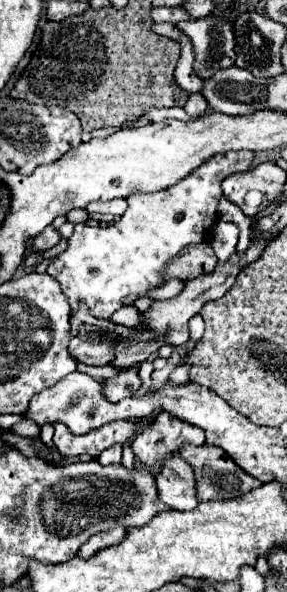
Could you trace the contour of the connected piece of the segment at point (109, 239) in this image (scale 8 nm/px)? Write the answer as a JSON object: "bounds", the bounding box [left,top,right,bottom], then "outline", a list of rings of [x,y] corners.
{"bounds":[47,151,255,320],"outline":[[[247,151],[215,155],[169,189],[129,195],[129,207],[113,227],[75,225],[69,249],[55,257],[47,269],[47,273],[59,281],[69,299],[71,311],[75,311],[77,303],[83,301],[95,317],[109,320],[117,309],[123,307],[121,301],[125,297],[139,297],[145,291],[157,289],[161,285],[165,263],[187,245],[205,241],[209,227],[217,223],[217,203],[223,197],[221,181],[229,175],[251,169],[253,161],[255,153]]]}

